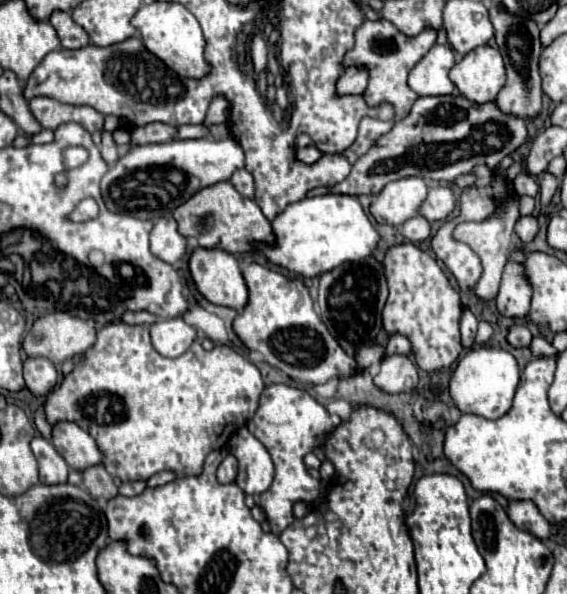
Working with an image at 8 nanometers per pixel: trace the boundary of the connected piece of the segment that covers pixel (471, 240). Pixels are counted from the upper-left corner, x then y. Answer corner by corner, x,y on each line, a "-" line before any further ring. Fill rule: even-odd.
512,192
512,198
508,198
492,218
484,220
484,222
462,222
454,228
454,240
460,240
464,244
468,244
482,260
482,276
474,288
476,296
482,300
494,300
498,294
498,286
500,286
500,278
502,278
502,270
508,262
508,252
510,252
510,236
514,232
514,224
518,220
520,212
518,212
518,196

